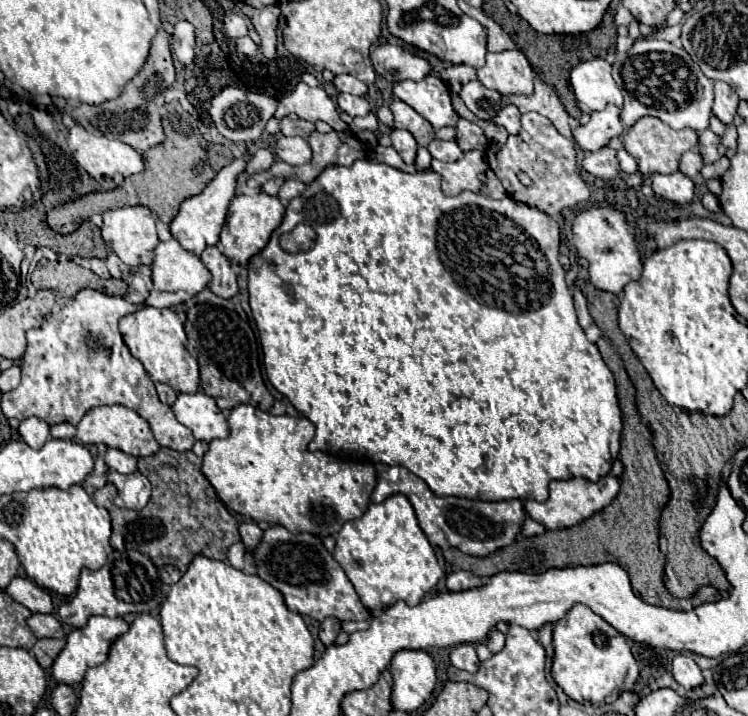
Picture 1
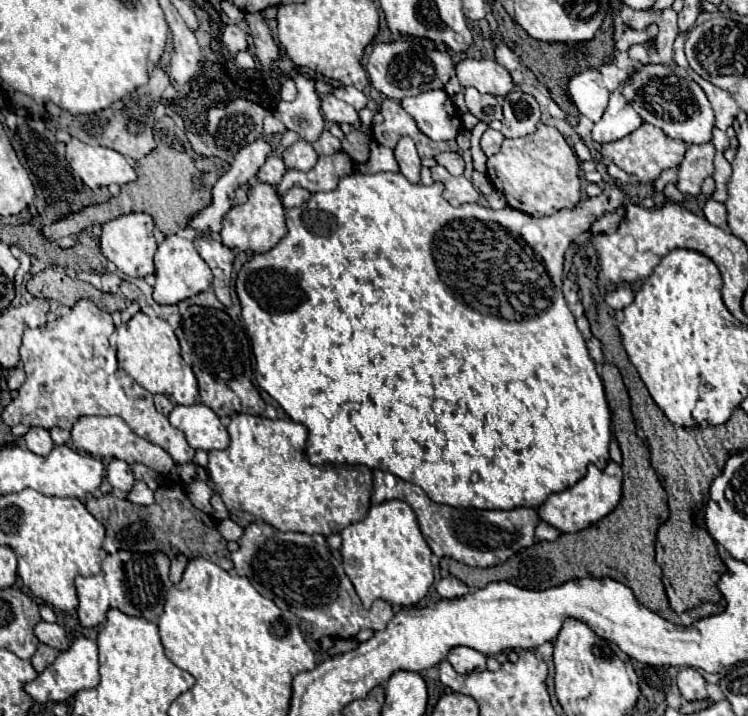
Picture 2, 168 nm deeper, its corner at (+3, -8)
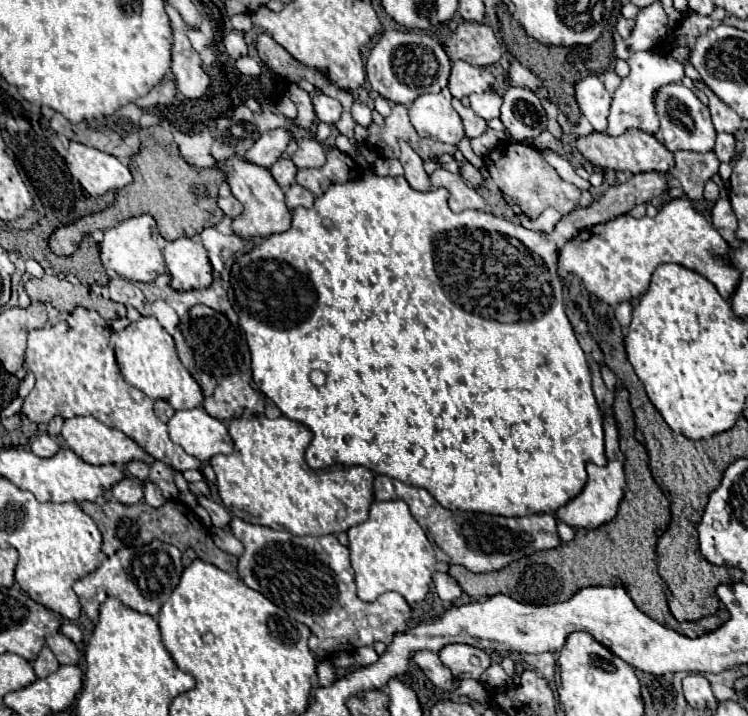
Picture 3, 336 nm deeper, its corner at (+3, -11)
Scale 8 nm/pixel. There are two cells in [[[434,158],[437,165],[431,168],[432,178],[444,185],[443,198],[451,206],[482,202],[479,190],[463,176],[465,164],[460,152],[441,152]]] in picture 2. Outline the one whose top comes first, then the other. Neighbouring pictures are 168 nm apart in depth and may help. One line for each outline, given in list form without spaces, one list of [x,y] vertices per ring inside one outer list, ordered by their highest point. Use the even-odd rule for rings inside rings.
[[[441,152],[434,158],[437,165],[444,166],[452,176],[463,175],[465,164],[460,152]]]
[[[435,165],[431,168],[431,175],[435,182],[444,185],[443,198],[454,207],[465,203],[482,202],[483,197],[470,180],[463,175],[452,176],[444,166]]]

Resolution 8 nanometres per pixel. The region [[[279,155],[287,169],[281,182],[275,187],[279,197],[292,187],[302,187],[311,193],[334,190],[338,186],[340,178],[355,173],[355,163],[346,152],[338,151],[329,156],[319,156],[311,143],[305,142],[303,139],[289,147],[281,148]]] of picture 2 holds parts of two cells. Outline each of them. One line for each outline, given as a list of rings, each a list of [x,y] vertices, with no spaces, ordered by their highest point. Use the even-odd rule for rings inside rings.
[[[303,139],[289,147],[281,148],[279,155],[286,165],[286,169],[302,172],[308,172],[314,168],[319,158],[319,154],[312,148],[311,143],[305,142]]]
[[[338,151],[329,156],[319,156],[314,168],[308,172],[287,169],[276,192],[281,197],[292,187],[302,187],[311,193],[334,190],[343,176],[355,173],[355,163],[346,152]]]

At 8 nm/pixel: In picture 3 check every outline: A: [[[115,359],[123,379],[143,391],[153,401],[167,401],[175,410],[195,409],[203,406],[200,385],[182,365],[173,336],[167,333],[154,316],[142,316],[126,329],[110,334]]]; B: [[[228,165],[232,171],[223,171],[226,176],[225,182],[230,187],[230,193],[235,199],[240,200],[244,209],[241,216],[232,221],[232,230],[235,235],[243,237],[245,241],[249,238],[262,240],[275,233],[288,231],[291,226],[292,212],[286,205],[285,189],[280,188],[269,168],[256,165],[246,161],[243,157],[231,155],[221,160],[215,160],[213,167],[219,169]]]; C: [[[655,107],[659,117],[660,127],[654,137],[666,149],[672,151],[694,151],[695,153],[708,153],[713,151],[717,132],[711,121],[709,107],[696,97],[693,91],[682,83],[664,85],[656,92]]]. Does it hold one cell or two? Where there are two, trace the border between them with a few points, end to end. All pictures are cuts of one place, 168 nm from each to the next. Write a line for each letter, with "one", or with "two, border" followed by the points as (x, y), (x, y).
A: one
B: one
C: one

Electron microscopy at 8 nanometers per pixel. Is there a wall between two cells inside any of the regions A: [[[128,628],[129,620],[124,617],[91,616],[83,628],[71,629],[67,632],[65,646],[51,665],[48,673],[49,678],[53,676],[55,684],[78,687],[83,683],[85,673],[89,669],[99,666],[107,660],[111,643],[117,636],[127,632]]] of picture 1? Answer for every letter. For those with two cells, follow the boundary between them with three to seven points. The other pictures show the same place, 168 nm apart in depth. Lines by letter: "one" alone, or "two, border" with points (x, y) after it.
A: one

